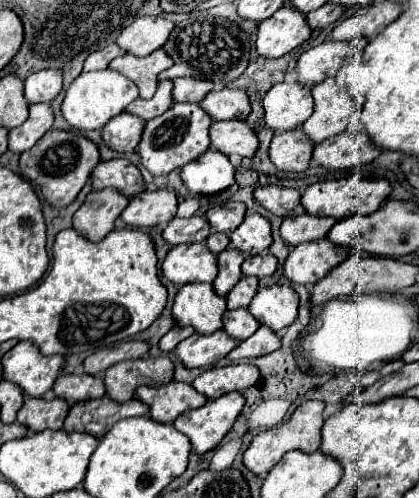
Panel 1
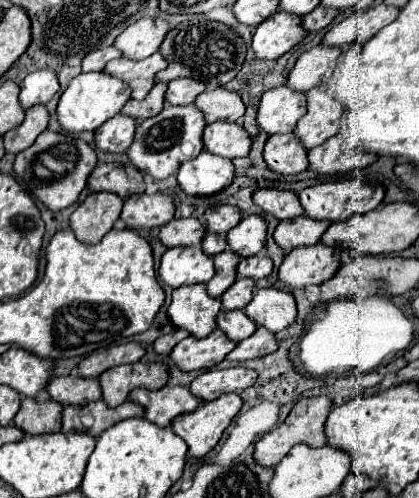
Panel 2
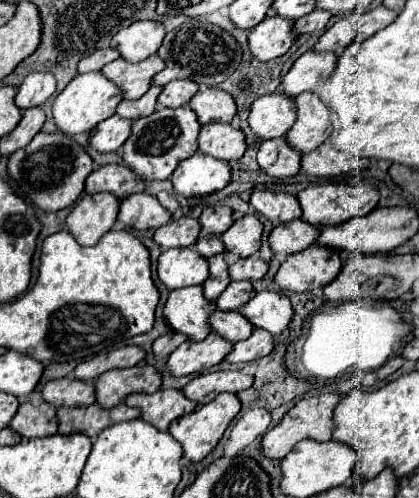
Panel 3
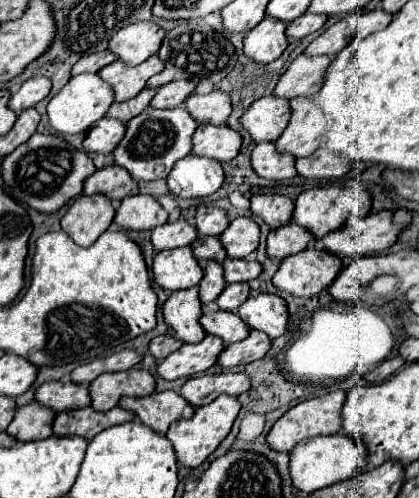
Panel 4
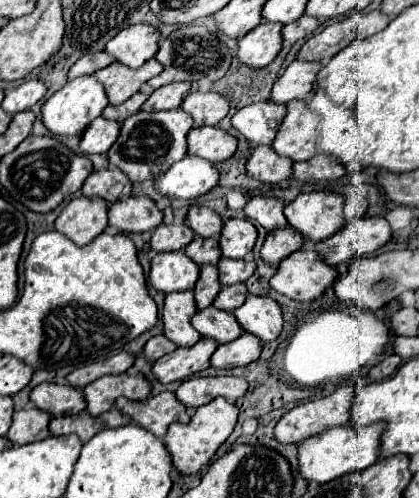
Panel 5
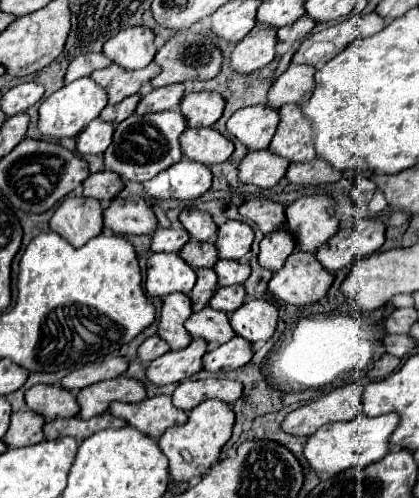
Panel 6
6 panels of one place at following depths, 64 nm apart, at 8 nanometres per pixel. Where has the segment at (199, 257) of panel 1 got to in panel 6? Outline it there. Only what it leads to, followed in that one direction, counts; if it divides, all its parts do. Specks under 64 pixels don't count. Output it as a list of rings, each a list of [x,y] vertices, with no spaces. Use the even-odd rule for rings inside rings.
[[[152,254],[146,266],[146,292],[152,298],[162,298],[172,292],[190,294],[196,284],[196,272],[184,260],[172,254]]]

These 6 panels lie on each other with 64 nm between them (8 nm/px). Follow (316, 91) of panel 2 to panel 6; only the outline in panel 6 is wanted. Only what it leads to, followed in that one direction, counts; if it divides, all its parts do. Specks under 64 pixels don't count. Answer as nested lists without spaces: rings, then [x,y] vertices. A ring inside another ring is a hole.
[[[288,104],[280,110],[280,124],[270,142],[270,152],[290,162],[310,162],[316,158],[312,124],[302,116],[300,106]]]

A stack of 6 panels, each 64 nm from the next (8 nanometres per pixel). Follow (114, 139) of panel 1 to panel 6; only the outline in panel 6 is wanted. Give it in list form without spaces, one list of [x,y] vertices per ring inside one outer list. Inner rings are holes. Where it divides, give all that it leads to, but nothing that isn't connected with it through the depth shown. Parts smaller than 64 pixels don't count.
[[[92,120],[78,136],[76,136],[76,150],[80,156],[88,154],[102,154],[108,144],[112,142],[114,126],[104,120]]]

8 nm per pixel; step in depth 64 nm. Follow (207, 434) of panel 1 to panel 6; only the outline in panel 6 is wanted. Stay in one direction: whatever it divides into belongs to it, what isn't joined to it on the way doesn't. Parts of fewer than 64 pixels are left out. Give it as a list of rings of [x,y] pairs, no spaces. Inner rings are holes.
[[[204,400],[198,404],[184,426],[170,428],[160,440],[158,446],[162,454],[168,458],[168,474],[174,482],[190,482],[192,478],[202,476],[208,468],[212,468],[220,460],[222,446],[230,440],[234,426],[232,406],[222,400]]]

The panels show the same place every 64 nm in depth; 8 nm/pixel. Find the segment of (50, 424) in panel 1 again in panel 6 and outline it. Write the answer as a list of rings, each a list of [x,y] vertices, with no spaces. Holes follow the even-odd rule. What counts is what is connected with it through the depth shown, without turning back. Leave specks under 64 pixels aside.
[[[26,410],[26,412],[14,412],[10,420],[10,428],[4,434],[4,444],[8,448],[20,448],[37,444],[44,439],[42,424],[44,418]]]

